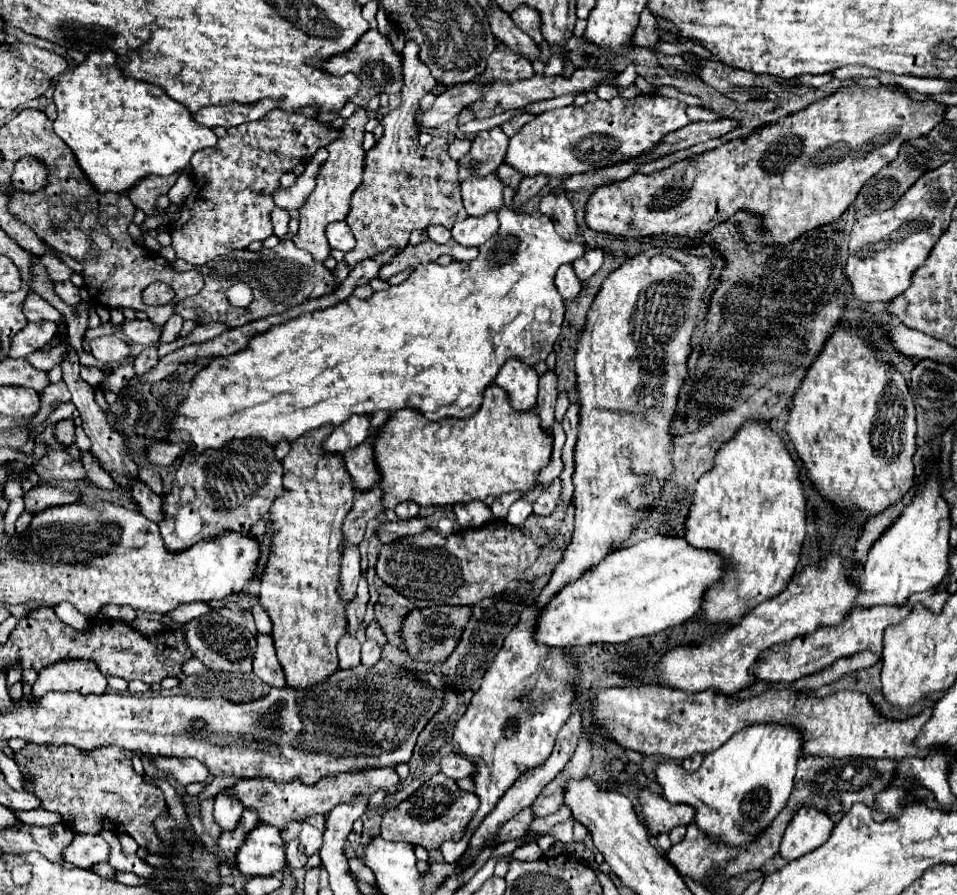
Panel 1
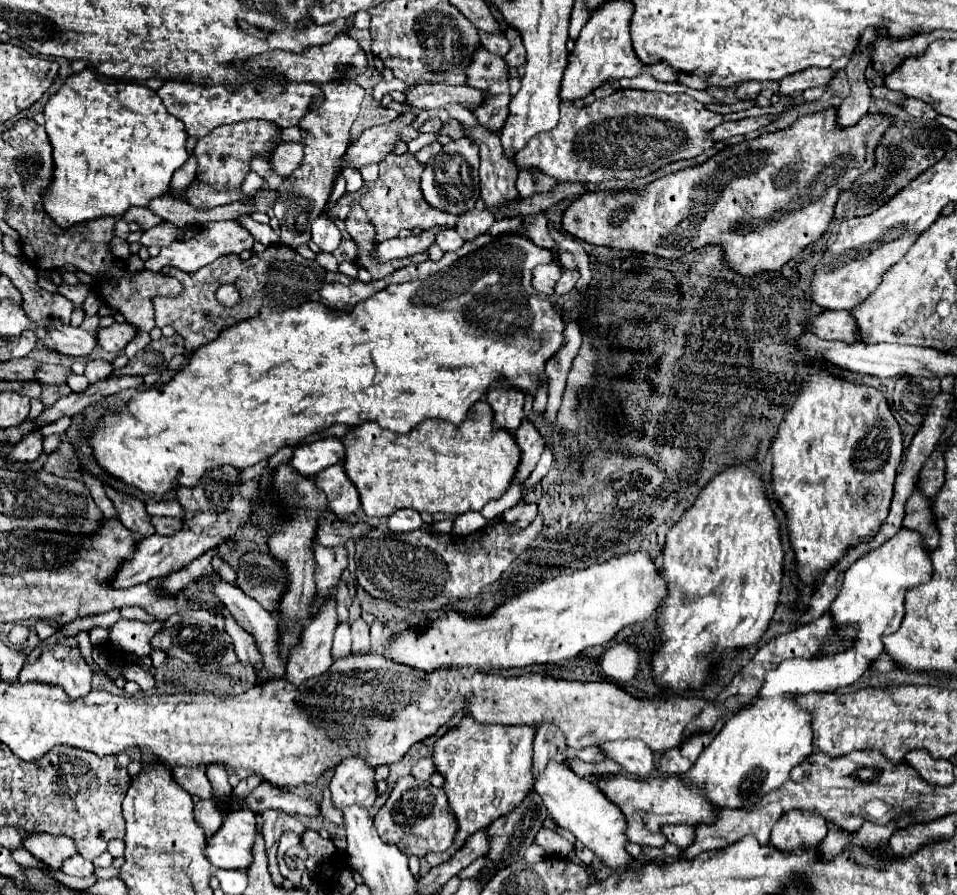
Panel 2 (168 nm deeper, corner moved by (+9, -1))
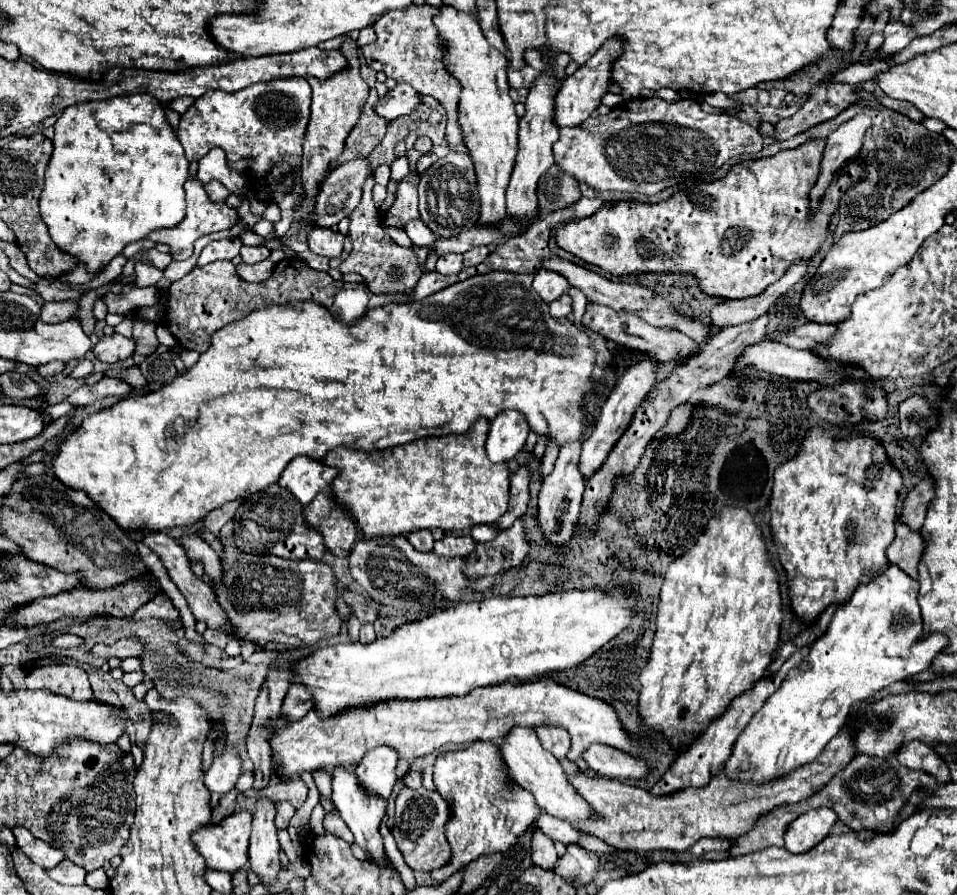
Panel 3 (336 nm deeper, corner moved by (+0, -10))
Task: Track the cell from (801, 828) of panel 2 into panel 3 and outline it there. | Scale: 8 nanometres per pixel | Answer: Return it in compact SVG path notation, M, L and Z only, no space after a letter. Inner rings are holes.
M812 809L800 815L800 819L788 825L788 831L784 833L784 841L786 841L784 847L790 853L810 851L816 843L820 843L826 835L830 835L834 821L836 821L836 813L832 809Z

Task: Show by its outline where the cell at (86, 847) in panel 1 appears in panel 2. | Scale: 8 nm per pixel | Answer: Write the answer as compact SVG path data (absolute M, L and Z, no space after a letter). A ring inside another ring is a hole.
M31 834L31 836L23 838L23 848L51 868L59 868L61 860L77 854L75 842L71 842L71 838L67 838L67 836Z

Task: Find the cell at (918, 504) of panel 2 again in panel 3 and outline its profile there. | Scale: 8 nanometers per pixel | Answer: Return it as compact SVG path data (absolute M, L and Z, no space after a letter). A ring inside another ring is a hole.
M896 523L896 539L886 551L888 561L896 563L902 571L912 575L912 579L918 579L918 563L922 553L924 537L920 531L912 531L910 527L904 527L904 523Z

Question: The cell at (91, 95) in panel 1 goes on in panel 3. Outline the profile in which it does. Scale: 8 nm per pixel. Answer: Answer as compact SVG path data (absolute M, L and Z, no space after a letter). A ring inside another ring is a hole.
M138 93L138 95L122 95L122 97L114 97L114 99L106 99L106 101L88 101L88 103L76 103L76 105L70 105L60 117L58 121L54 123L54 151L52 151L52 157L50 157L50 163L48 163L48 169L46 169L46 183L44 183L44 189L42 189L42 195L40 195L40 215L44 219L44 223L48 225L50 229L50 237L52 241L66 253L74 255L80 263L86 263L88 265L88 271L102 271L114 255L122 253L122 249L130 243L130 241L136 241L136 239L144 239L150 231L154 229L160 229L160 227L174 227L180 223L180 219L184 219L184 213L186 213L186 203L184 203L184 183L188 181L190 177L190 163L184 155L184 149L176 137L176 131L172 129L172 125L168 123L166 119L166 113L164 113L164 107L162 103L148 95L148 93Z

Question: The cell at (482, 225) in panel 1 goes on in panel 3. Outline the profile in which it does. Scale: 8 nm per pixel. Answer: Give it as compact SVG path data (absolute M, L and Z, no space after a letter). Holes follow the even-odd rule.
M460 253L444 255L436 263L436 271L440 271L442 275L456 275L462 269L462 261L464 261L464 257Z

